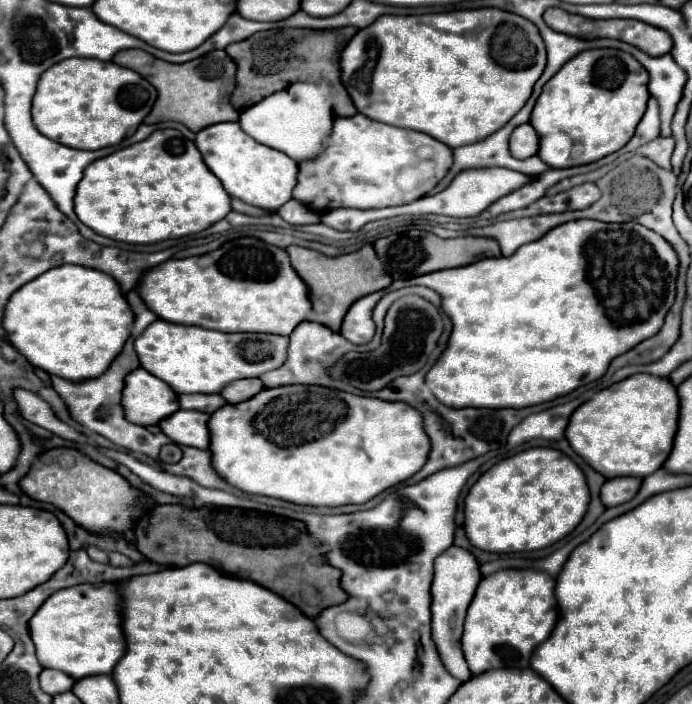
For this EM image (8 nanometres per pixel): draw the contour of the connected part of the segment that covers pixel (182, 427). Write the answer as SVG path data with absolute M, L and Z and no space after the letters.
M176 411L174 415L160 421L160 429L178 445L190 445L198 449L208 449L210 431L208 431L210 415L204 411Z

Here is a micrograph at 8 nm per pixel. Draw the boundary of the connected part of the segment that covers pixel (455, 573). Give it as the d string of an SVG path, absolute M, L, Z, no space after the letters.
M448 547L434 563L434 581L432 581L432 637L436 641L438 653L444 661L444 667L448 669L448 673L456 675L456 679L460 681L468 681L468 677L472 677L468 663L464 659L462 653L462 625L464 625L464 617L466 617L466 609L474 597L474 591L480 583L482 575L480 575L480 565L476 561L476 557L462 549L462 547Z

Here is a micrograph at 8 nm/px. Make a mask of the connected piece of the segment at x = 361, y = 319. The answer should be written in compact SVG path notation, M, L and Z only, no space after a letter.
M376 291L370 293L362 299L358 299L346 313L344 323L340 333L352 341L354 345L364 345L368 343L368 339L374 337L374 321L372 321L372 309L378 303L378 299L384 295L386 291Z

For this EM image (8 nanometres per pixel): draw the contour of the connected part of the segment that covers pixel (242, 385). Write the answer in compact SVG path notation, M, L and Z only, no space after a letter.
M240 379L240 381L234 381L232 385L224 387L224 391L220 395L224 395L228 403L242 403L242 401L248 401L250 397L254 397L256 393L260 393L262 389L266 389L266 387L260 379Z

